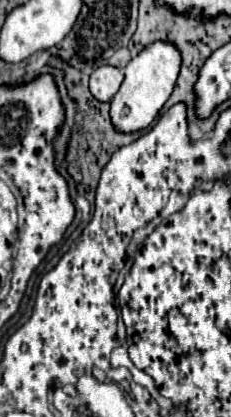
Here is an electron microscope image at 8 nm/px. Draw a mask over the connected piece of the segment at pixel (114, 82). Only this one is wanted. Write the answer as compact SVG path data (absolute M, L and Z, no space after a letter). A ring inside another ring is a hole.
M105 65L105 67L99 67L91 73L91 79L89 79L89 91L91 95L101 101L101 103L107 103L113 99L113 95L119 91L123 83L123 71L117 69L117 67L111 67L111 65Z

